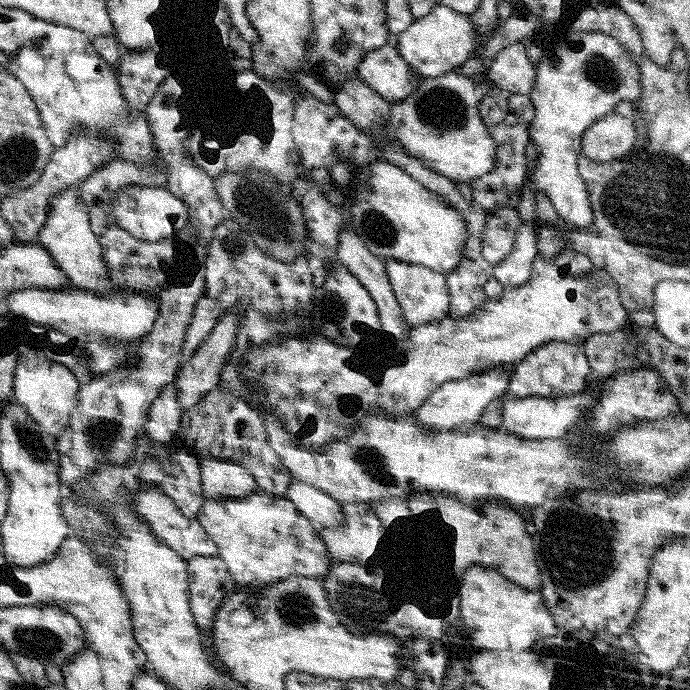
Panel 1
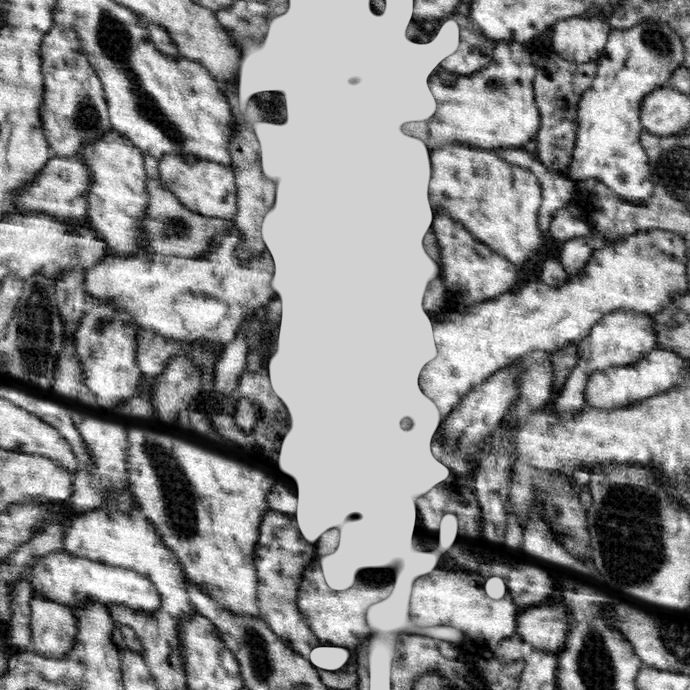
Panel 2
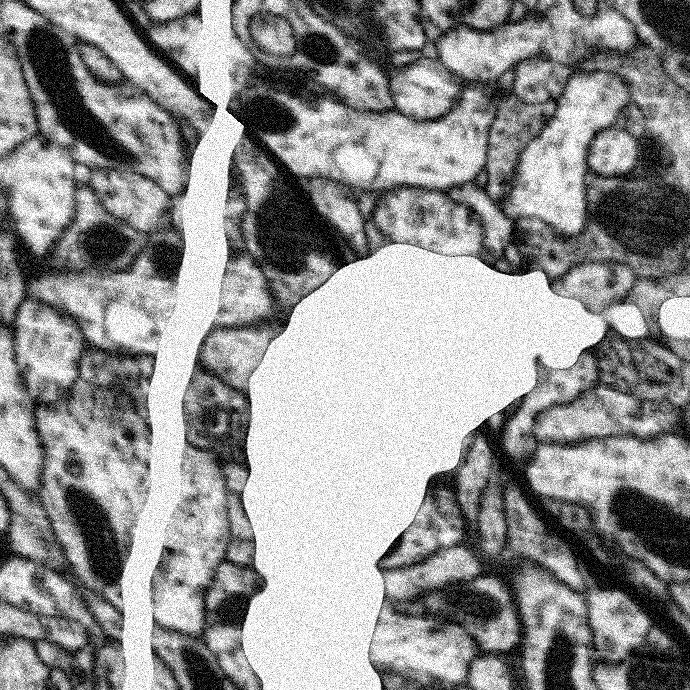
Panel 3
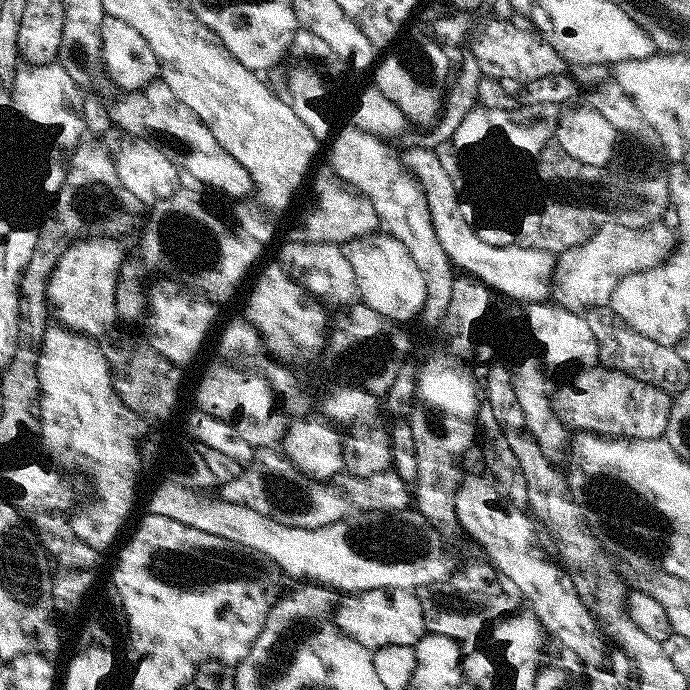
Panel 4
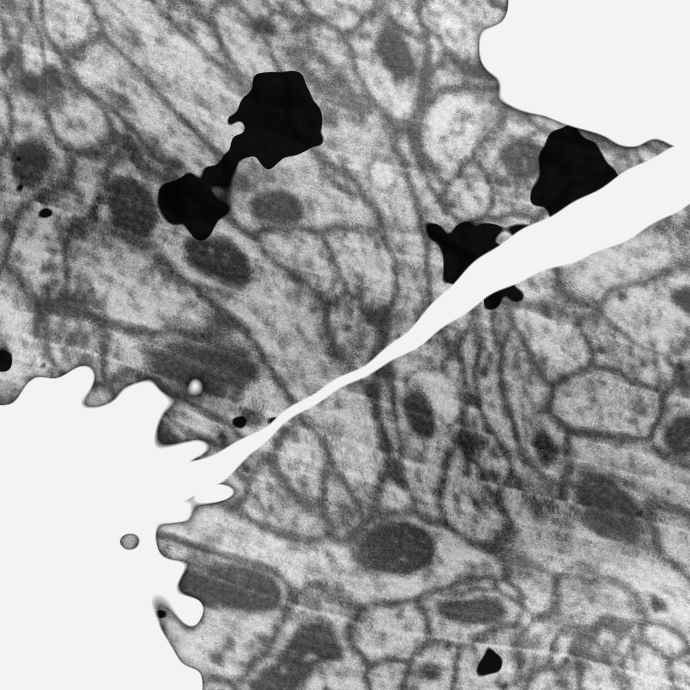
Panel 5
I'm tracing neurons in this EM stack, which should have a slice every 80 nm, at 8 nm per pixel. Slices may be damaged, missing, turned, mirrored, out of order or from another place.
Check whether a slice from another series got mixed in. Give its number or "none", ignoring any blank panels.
none

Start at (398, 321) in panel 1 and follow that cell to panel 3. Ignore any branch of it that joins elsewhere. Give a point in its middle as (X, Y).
(338, 204)

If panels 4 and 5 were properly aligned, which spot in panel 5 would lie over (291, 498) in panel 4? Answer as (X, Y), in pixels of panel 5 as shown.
(289, 508)

